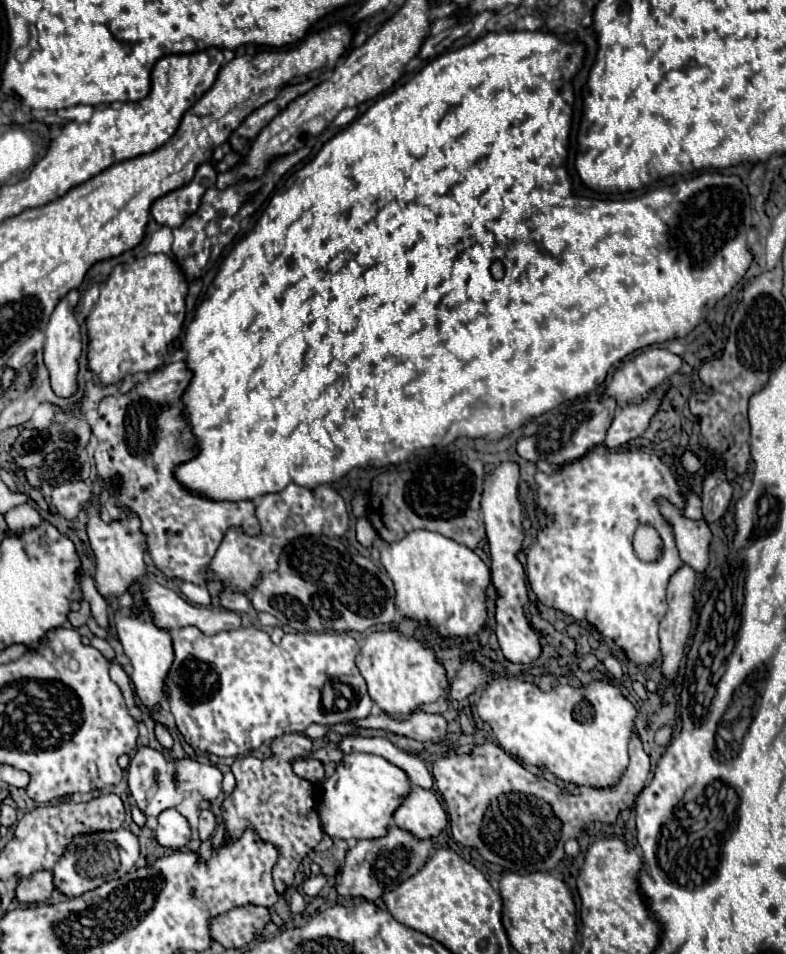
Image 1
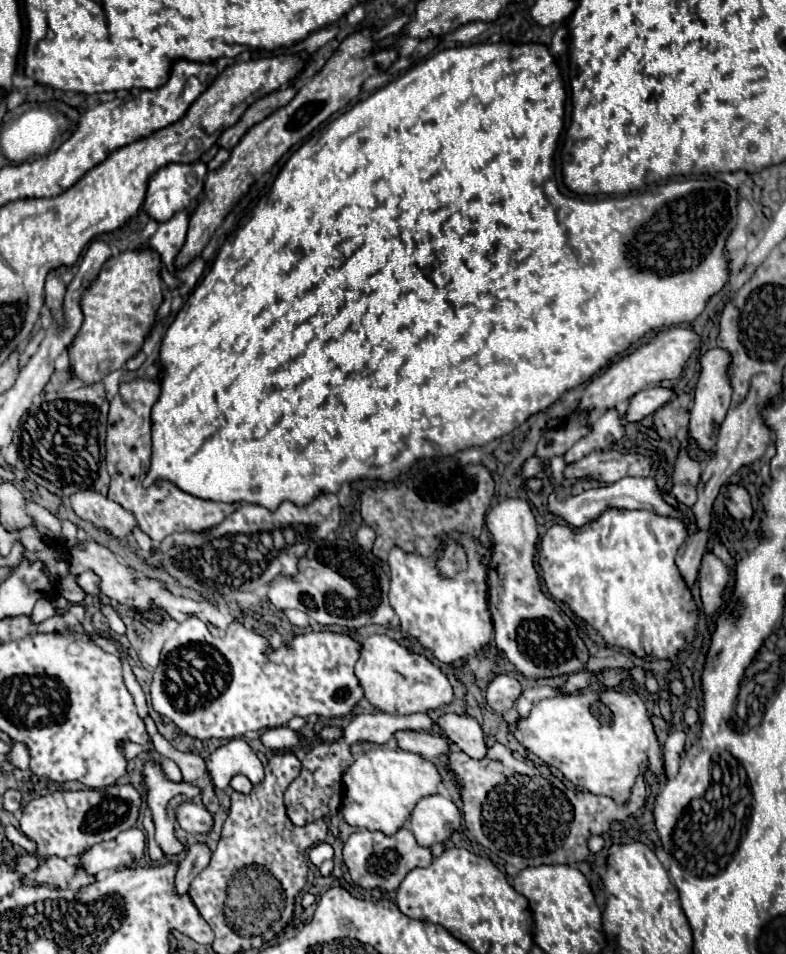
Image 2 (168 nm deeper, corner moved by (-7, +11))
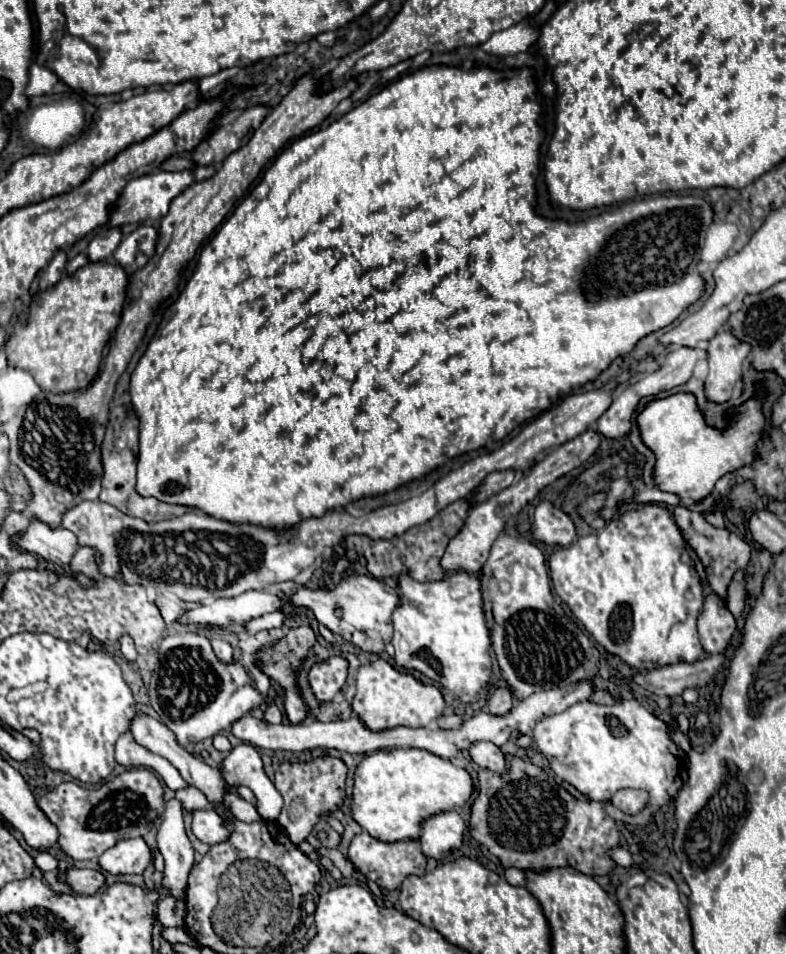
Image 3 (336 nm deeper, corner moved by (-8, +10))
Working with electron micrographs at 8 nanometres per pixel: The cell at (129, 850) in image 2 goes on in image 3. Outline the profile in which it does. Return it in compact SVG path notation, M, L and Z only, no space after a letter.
M143 838L121 840L109 848L101 858L99 866L111 874L143 874L151 862L151 848Z

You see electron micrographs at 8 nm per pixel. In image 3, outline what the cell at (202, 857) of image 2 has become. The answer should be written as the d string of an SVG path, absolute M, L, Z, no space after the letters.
M165 896L157 906L157 922L161 926L183 926L185 900L177 902L173 896Z

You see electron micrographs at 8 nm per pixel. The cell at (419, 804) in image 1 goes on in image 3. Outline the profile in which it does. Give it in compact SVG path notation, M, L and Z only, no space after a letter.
M441 812L423 822L421 830L421 848L423 854L435 860L441 860L445 852L457 850L463 844L465 822L457 812Z

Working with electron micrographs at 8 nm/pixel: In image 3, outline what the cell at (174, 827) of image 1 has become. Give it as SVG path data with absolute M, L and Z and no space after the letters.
M197 810L193 812L193 824L191 824L193 834L205 842L205 844L219 844L229 840L229 828L225 826L223 818L215 810Z

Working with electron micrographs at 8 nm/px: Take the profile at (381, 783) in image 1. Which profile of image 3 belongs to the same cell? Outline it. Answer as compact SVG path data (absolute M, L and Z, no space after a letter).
M393 748L367 754L355 770L353 818L363 830L381 842L415 840L421 822L433 814L463 806L473 794L473 780L467 770L419 748Z

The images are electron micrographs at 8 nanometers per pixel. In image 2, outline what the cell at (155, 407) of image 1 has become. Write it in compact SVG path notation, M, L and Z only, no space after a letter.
M158 373L152 379L134 379L128 383L120 383L118 397L110 401L108 435L106 435L106 465L112 479L108 497L120 503L126 511L134 513L140 529L148 533L154 543L160 543L164 541L164 537L180 531L202 533L204 529L212 529L240 507L240 503L216 503L194 497L190 493L180 491L166 479L158 479L158 483L150 485L148 489L142 487L144 473L148 471L152 455L150 415L152 415L152 405L160 397L160 377L162 373Z

